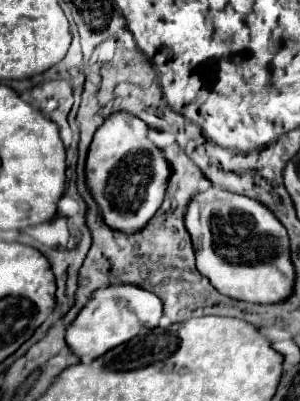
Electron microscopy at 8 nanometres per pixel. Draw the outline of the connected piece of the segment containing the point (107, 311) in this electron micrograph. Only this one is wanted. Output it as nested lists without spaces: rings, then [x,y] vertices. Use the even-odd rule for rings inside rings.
[[[107,285],[91,293],[87,305],[69,323],[65,331],[65,341],[77,357],[81,355],[99,357],[109,349],[117,347],[117,343],[123,344],[141,331],[157,327],[161,315],[163,315],[163,303],[159,301],[157,295],[153,297],[150,291],[135,285]],[[113,310],[118,311],[119,316],[112,316]]]

